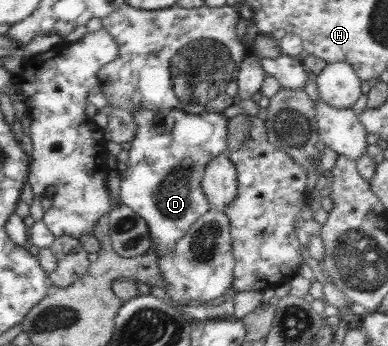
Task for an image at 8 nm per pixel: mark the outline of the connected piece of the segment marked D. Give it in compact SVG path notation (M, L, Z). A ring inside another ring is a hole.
M137 108L133 110L132 115L137 130L135 130L135 137L130 141L129 158L120 168L119 203L130 207L145 219L152 235L151 241L153 241L149 248L155 249L157 257L161 258L173 250L175 242L187 234L196 219L199 219L206 211L213 209L201 189L201 180L207 163L227 150L229 119L223 115L222 111L187 114L175 108Z

